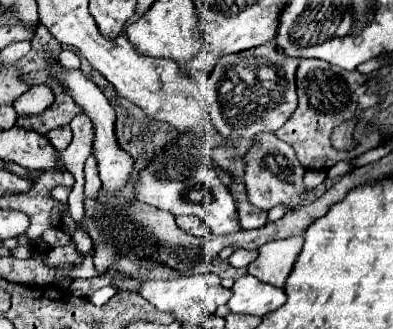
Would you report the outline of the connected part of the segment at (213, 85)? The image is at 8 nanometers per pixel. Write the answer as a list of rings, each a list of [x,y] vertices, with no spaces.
[[[264,44],[260,48],[250,48],[244,52],[228,54],[218,60],[214,70],[210,72],[208,80],[204,82],[204,94],[206,102],[210,104],[210,120],[216,126],[216,130],[230,140],[228,146],[222,146],[212,152],[218,166],[228,170],[236,176],[236,182],[230,186],[232,196],[236,198],[236,208],[240,214],[240,226],[244,230],[248,228],[260,228],[268,222],[268,212],[252,206],[246,198],[246,188],[242,182],[244,174],[244,162],[238,160],[250,146],[252,146],[252,132],[276,132],[296,110],[298,96],[296,96],[296,68],[302,60],[296,60],[292,56],[284,56],[276,44]]]

